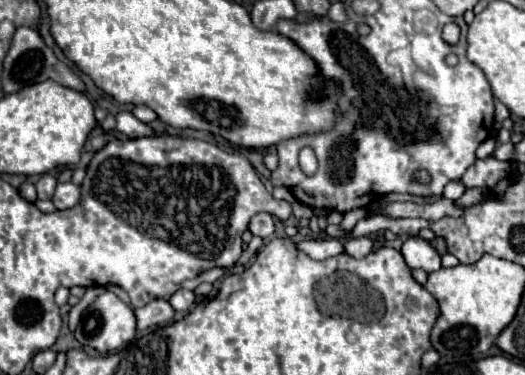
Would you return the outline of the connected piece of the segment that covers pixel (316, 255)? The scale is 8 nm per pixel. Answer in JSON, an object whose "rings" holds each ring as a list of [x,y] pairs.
{"rings":[[[324,238],[324,240],[298,242],[298,248],[304,250],[314,260],[326,260],[326,258],[342,254],[344,252],[344,244],[346,244],[346,240],[340,240],[340,238],[330,238],[330,240]]]}

